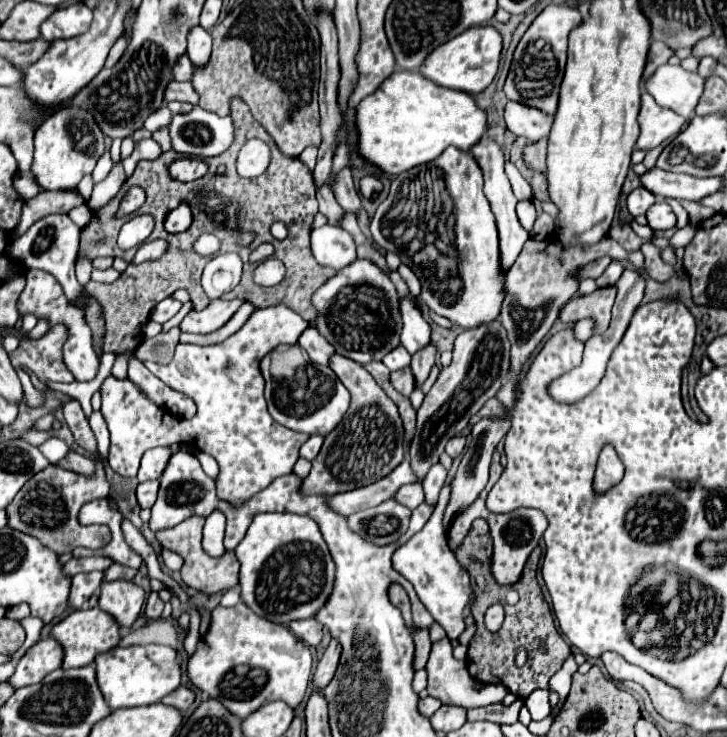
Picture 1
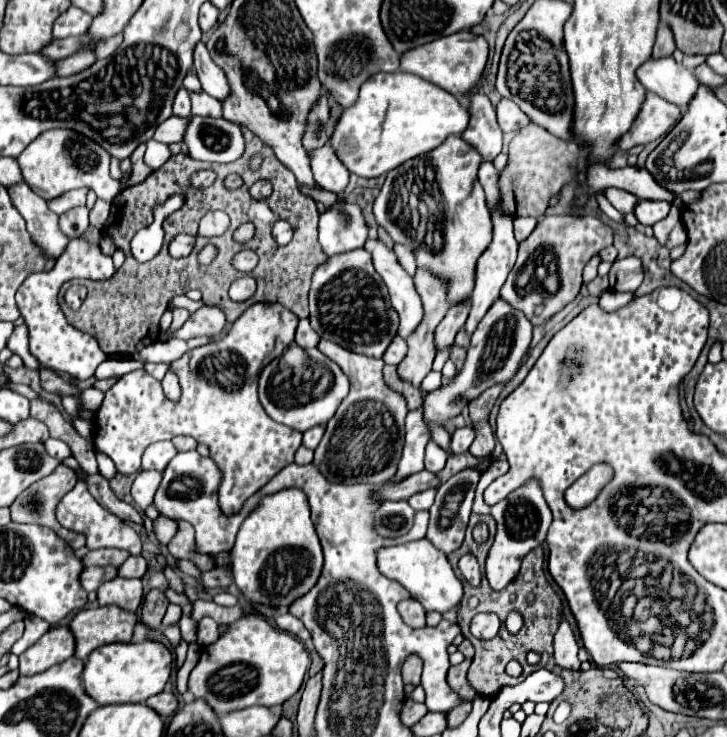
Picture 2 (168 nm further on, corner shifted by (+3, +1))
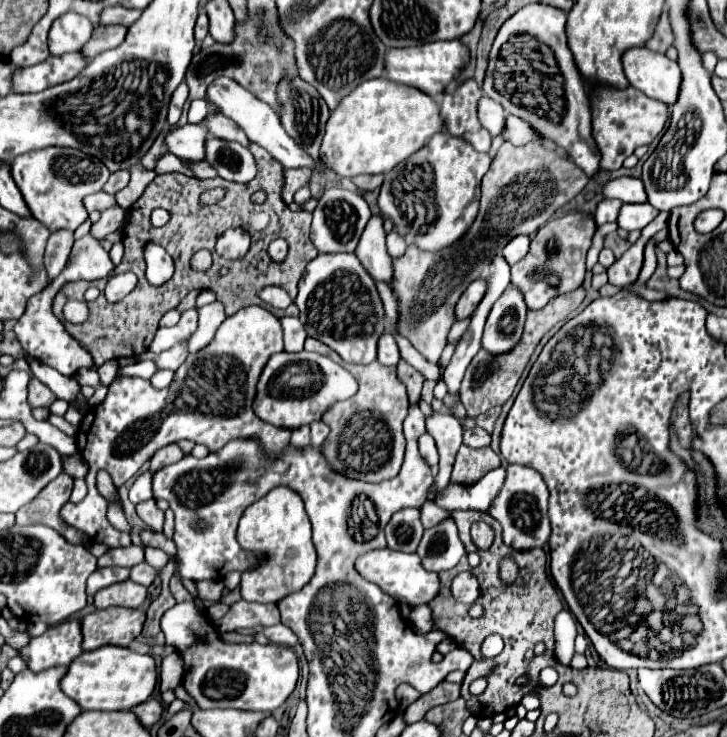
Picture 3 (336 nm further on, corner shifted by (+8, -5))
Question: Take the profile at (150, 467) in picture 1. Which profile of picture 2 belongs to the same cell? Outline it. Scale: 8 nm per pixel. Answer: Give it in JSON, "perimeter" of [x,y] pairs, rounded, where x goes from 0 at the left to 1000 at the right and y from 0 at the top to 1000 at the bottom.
{"perimeter":[[[215,600],[215,602],[206,602],[198,613],[198,621],[195,621],[195,635],[198,638],[217,638],[223,640],[231,627],[242,619],[242,608],[237,600]]]}

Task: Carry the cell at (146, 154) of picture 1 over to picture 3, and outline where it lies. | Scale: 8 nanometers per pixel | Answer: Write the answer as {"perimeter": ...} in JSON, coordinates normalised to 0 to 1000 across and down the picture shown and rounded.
{"perimeter":[[[221,209],[216,217],[213,217],[213,233],[216,236],[227,236],[227,233],[249,233],[249,236],[257,236],[257,239],[265,239],[265,233],[241,212],[241,209]]]}

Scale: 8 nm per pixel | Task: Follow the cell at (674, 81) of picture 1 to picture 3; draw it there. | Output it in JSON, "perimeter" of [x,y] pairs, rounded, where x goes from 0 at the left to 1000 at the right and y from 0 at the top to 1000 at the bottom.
{"perimeter":[[[862,68],[857,73],[857,95],[865,114],[893,133],[928,141],[937,122],[937,95],[931,84],[915,73],[895,68]]]}

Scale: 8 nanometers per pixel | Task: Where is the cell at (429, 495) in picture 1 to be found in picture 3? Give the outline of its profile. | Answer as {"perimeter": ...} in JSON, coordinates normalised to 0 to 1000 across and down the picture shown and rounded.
{"perimeter":[[[582,589],[582,592],[576,594],[576,613],[579,613],[579,619],[585,621],[585,627],[587,627],[590,632],[598,632],[598,630],[601,630],[601,624],[604,624],[601,608],[598,608],[598,600],[596,600],[596,594],[593,594],[590,589]]]}

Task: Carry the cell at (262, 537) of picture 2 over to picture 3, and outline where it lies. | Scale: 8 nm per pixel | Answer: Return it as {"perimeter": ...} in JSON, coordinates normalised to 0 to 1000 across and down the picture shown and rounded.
{"perimeter":[[[376,662],[367,673],[348,681],[329,706],[326,735],[337,749],[362,757],[362,763],[356,763],[348,773],[331,776],[329,798],[331,811],[340,817],[381,820],[392,809],[411,803],[431,784],[436,749],[428,735],[428,708],[414,673],[400,662]]]}

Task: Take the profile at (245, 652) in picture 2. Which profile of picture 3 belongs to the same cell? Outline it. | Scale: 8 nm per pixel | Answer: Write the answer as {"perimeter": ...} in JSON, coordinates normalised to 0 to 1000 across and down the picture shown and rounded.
{"perimeter":[[[249,817],[232,825],[220,841],[230,874],[238,874],[254,896],[252,928],[274,961],[326,961],[326,963],[381,963],[406,936],[411,920],[409,890],[400,879],[384,874],[331,871],[309,874],[293,847],[271,828],[265,817]]]}

